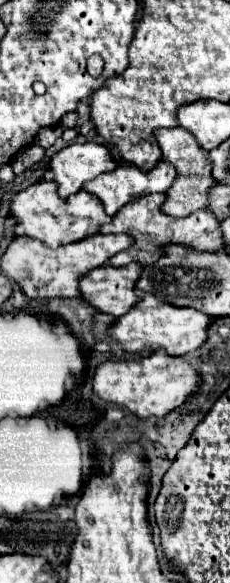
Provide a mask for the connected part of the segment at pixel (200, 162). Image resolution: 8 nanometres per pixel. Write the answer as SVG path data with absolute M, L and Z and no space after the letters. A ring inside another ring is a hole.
M184 127L174 129L158 129L156 139L160 143L160 149L164 151L164 159L172 165L176 165L178 179L172 185L172 189L166 193L168 199L164 203L164 211L172 217L188 217L198 209L208 207L208 193L214 185L212 179L212 161L208 159L208 151L204 151L192 133L188 133Z

